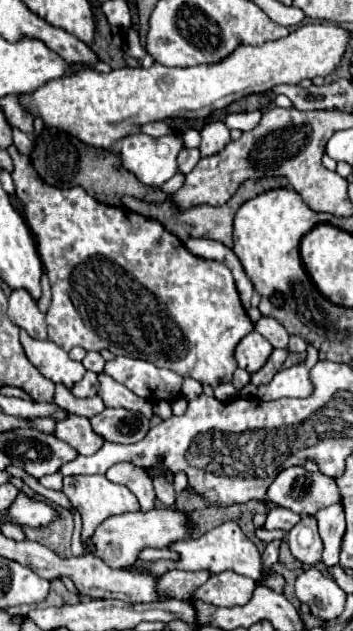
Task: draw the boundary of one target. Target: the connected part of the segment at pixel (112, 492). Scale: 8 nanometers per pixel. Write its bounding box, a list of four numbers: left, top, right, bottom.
[61,475,139,547]

